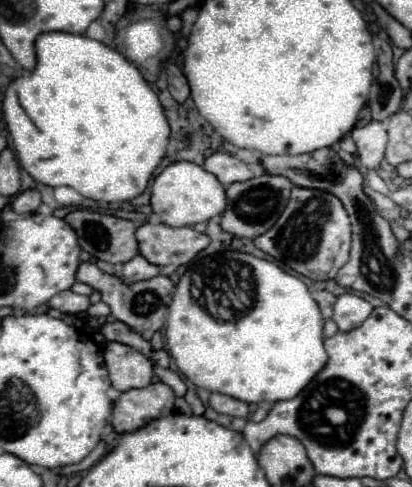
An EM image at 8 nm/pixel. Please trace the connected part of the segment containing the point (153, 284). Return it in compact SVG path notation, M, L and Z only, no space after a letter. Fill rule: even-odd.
M83 262L79 266L79 272L77 272L77 280L79 282L85 282L89 284L93 290L101 292L101 300L105 304L109 304L111 308L111 314L115 320L121 320L125 324L129 324L135 332L139 332L143 338L151 340L153 332L155 330L161 330L165 326L165 318L167 318L167 300L173 292L173 282L171 278L167 276L155 276L155 278L149 278L149 280L143 280L143 282L135 282L135 284L125 284L121 282L121 278L117 276L109 276L105 272L101 272L95 264L91 262Z

